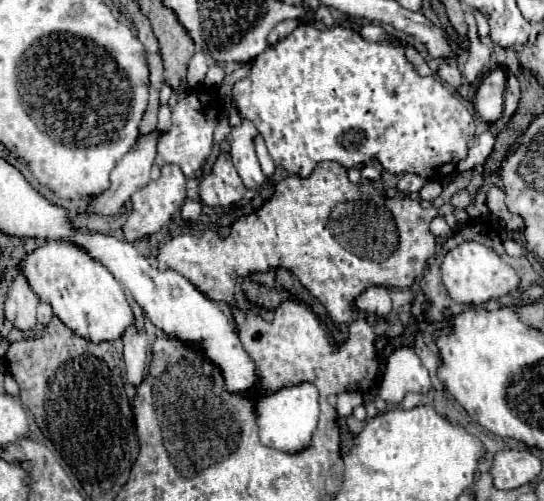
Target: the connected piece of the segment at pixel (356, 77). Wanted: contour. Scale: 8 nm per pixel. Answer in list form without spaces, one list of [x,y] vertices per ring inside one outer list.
[[[300,24],[296,30],[292,30],[284,40],[280,40],[278,44],[274,46],[268,46],[256,60],[254,60],[254,66],[250,70],[250,74],[244,78],[244,80],[238,80],[232,88],[232,100],[238,108],[238,114],[240,118],[246,118],[250,120],[258,132],[262,134],[266,146],[268,146],[268,154],[272,156],[272,160],[276,162],[278,168],[284,168],[288,170],[290,174],[298,174],[298,176],[310,176],[312,170],[316,168],[318,162],[324,162],[324,160],[332,160],[332,162],[338,162],[342,164],[344,168],[356,168],[368,160],[378,160],[384,170],[388,172],[394,172],[394,174],[406,174],[406,172],[414,172],[414,174],[420,174],[428,180],[442,180],[442,178],[448,178],[450,174],[456,172],[456,166],[462,158],[466,158],[466,152],[468,152],[468,142],[474,138],[474,118],[470,116],[470,112],[466,110],[466,106],[460,104],[460,100],[456,100],[454,94],[450,94],[446,90],[446,86],[436,78],[436,76],[418,76],[414,72],[414,68],[408,64],[408,60],[404,58],[404,50],[402,48],[396,48],[396,46],[390,46],[390,44],[374,44],[374,42],[366,42],[356,30],[352,28],[342,28],[342,26],[332,26],[332,28],[324,28],[324,30],[318,30],[310,24]]]

